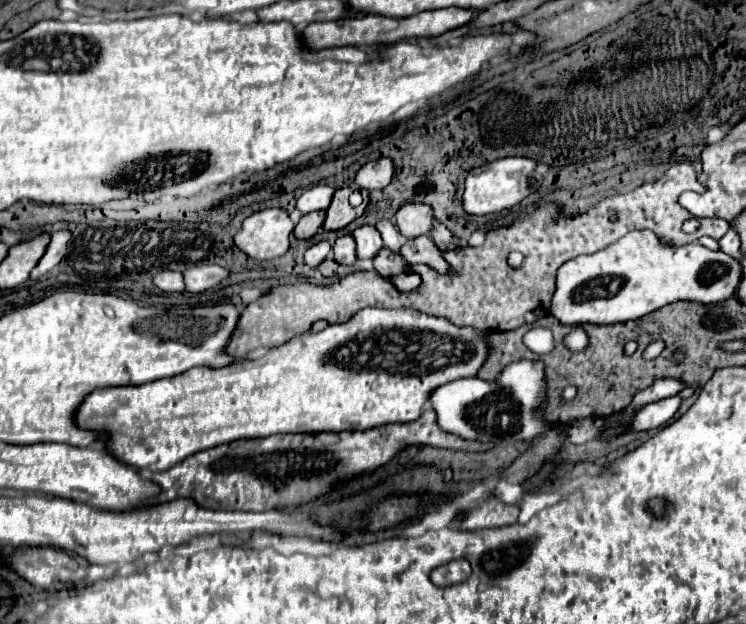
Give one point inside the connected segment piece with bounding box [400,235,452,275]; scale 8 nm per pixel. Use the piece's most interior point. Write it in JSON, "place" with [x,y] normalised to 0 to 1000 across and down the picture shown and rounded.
{"place":[566,399]}

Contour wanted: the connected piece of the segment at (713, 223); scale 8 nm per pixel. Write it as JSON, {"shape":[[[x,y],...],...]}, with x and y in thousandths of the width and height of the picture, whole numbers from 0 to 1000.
{"shape":[[[941,351],[941,364],[936,367],[936,380],[952,377],[954,383],[965,383],[976,370],[976,357],[971,351]]]}

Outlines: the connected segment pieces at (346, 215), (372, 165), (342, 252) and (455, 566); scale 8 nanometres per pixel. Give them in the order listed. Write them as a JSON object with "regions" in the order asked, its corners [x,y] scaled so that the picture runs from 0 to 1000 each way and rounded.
{"regions":[[[[461,300],[461,303],[453,303],[445,316],[445,325],[442,325],[442,335],[437,338],[437,354],[434,354],[434,367],[437,370],[450,370],[450,367],[461,367],[464,361],[469,361],[475,351],[480,351],[491,329],[493,329],[493,319],[488,313],[488,325],[483,332],[469,332],[466,325],[466,316],[469,316],[472,303],[469,300]]],[[[507,255],[507,258],[493,258],[477,280],[477,296],[483,303],[515,303],[528,280],[528,264],[525,255]]],[[[458,377],[448,389],[448,415],[456,425],[475,425],[477,418],[477,389],[472,377]]],[[[611,896],[611,899],[603,899],[603,902],[584,909],[579,915],[576,928],[584,938],[611,938],[611,934],[625,931],[630,925],[630,918],[633,918],[630,902],[625,896]]]]}

